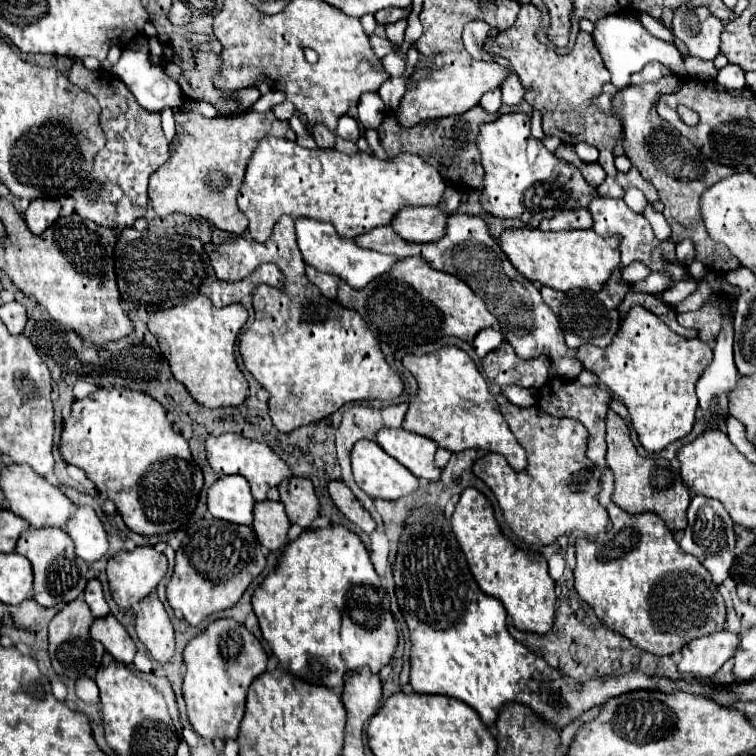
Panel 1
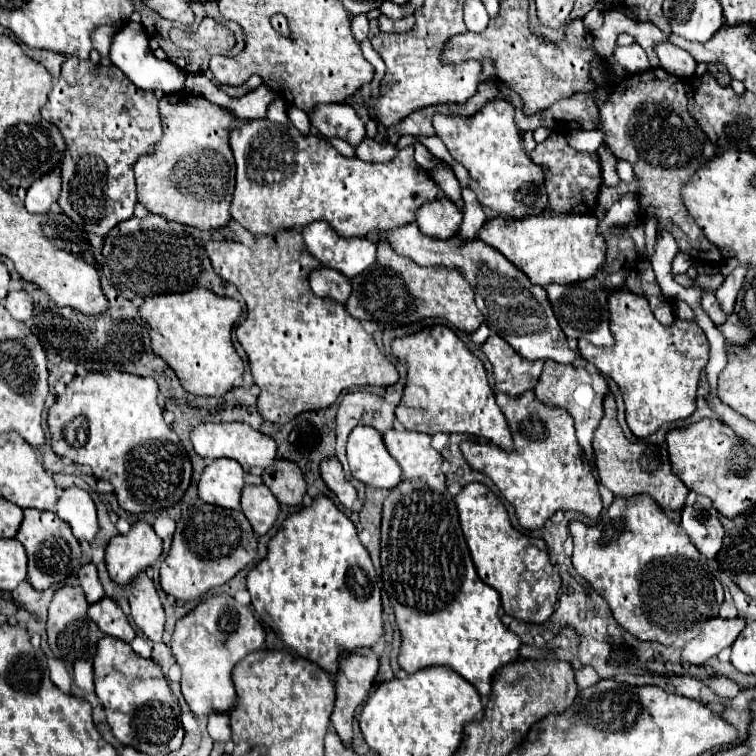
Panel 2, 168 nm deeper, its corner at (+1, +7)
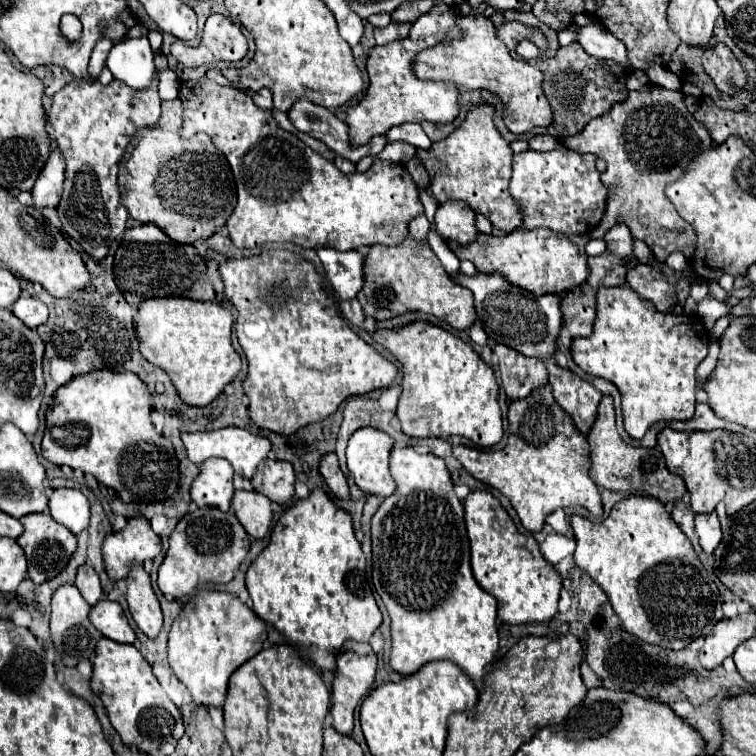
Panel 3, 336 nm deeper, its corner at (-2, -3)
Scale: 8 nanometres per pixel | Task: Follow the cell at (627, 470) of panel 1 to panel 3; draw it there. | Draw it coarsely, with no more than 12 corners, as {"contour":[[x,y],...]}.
{"contour":[[605,395],[589,429],[589,477],[665,505],[687,491],[659,449],[631,447]]}

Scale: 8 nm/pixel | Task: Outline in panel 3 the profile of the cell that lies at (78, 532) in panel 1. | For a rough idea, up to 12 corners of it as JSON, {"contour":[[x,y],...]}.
{"contour":[[53,489],[51,517],[75,535],[89,527],[79,489]]}

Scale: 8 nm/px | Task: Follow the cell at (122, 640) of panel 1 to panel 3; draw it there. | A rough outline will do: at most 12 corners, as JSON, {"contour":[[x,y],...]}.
{"contour":[[117,601],[91,607],[91,623],[117,643],[133,643],[135,631]]}

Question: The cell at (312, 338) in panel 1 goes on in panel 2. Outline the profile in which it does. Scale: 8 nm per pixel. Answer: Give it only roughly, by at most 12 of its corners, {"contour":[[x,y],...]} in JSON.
{"contour":[[296,229],[208,241],[238,287],[235,334],[284,425],[396,367],[342,303]]}

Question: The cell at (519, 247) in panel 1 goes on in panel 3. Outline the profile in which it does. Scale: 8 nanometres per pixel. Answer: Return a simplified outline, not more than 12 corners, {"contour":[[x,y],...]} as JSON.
{"contour":[[549,229],[449,243],[533,295],[585,283],[589,235]]}

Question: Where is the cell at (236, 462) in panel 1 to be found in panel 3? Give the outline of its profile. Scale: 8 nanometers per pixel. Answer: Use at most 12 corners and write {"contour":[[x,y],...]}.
{"contour":[[225,427],[183,433],[187,457],[227,459],[251,479],[271,451],[265,435]]}

